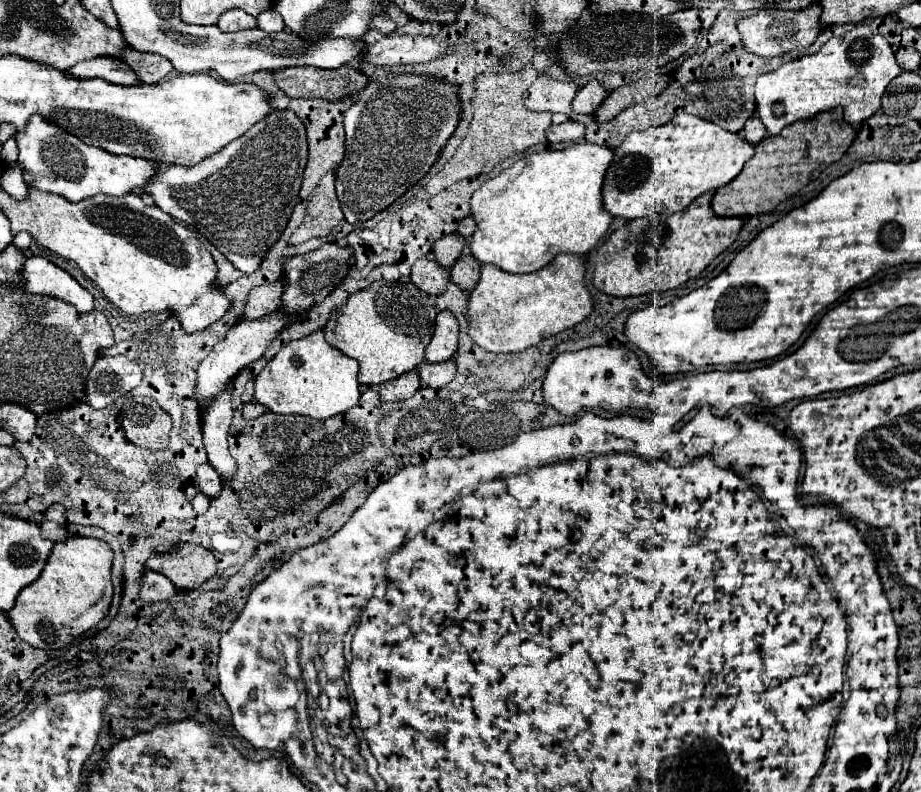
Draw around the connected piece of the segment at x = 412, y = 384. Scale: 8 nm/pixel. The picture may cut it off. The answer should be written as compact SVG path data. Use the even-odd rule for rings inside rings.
M411 370L411 372L401 374L395 380L383 382L379 386L379 398L383 402L405 400L405 398L411 398L417 390L419 390L419 376L417 376L417 370Z

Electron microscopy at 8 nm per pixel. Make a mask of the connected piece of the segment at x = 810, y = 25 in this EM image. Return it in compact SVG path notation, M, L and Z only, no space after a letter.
M811 4L811 6L797 10L797 12L791 12L791 10L785 12L785 10L777 10L777 8L765 10L763 8L751 16L739 18L737 30L739 30L741 40L743 40L743 50L757 54L757 56L765 56L765 58L783 56L783 54L793 52L793 50L803 50L803 48L811 46L821 32L819 16L821 16L821 6Z

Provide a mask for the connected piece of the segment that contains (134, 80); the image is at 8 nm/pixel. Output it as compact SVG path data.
M111 56L93 58L89 62L75 64L67 72L71 72L77 78L95 78L97 76L111 84L123 84L123 86L139 84L139 76L135 74L135 70L129 64L125 64L121 58L111 58Z

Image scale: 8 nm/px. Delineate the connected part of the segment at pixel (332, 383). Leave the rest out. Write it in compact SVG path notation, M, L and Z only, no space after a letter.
M317 330L305 338L287 342L281 352L267 362L255 378L255 400L277 414L301 414L325 420L357 404L361 396L357 370L357 362L331 348L323 338L323 330Z

